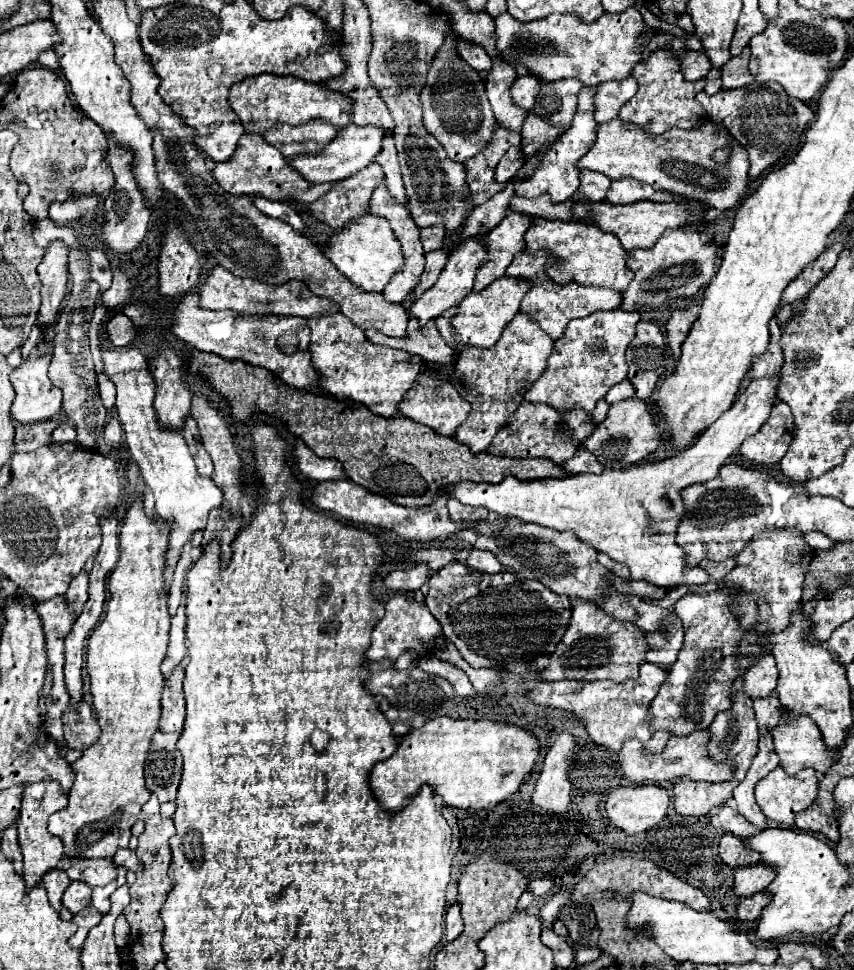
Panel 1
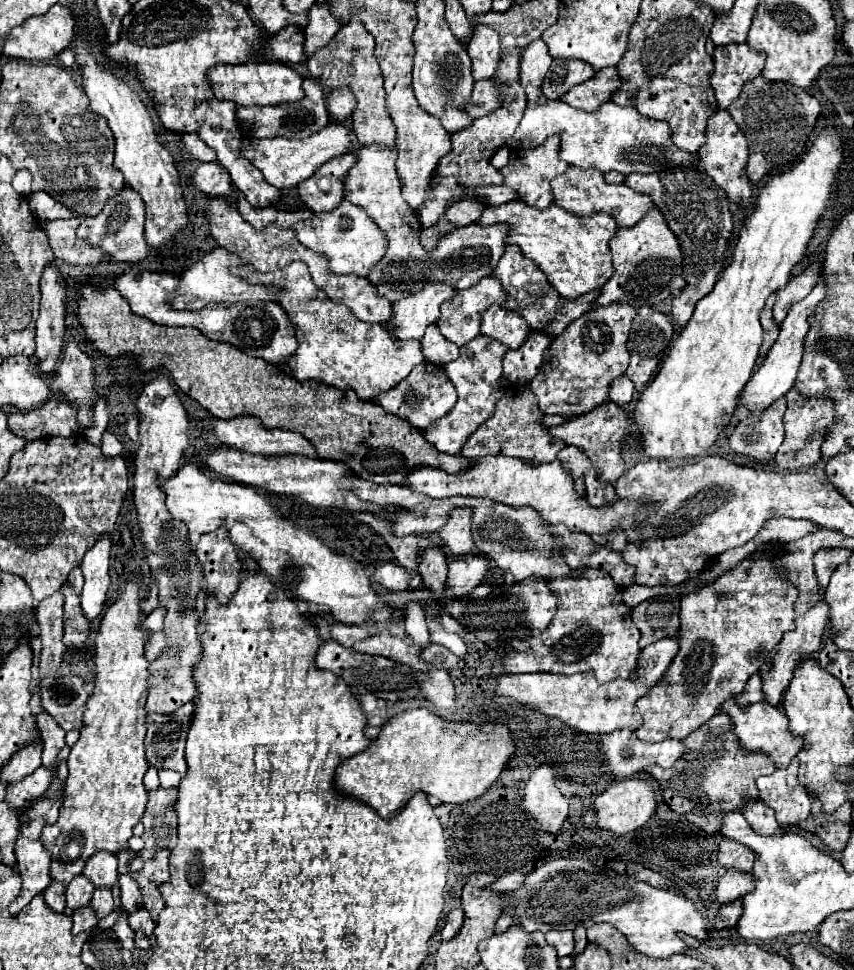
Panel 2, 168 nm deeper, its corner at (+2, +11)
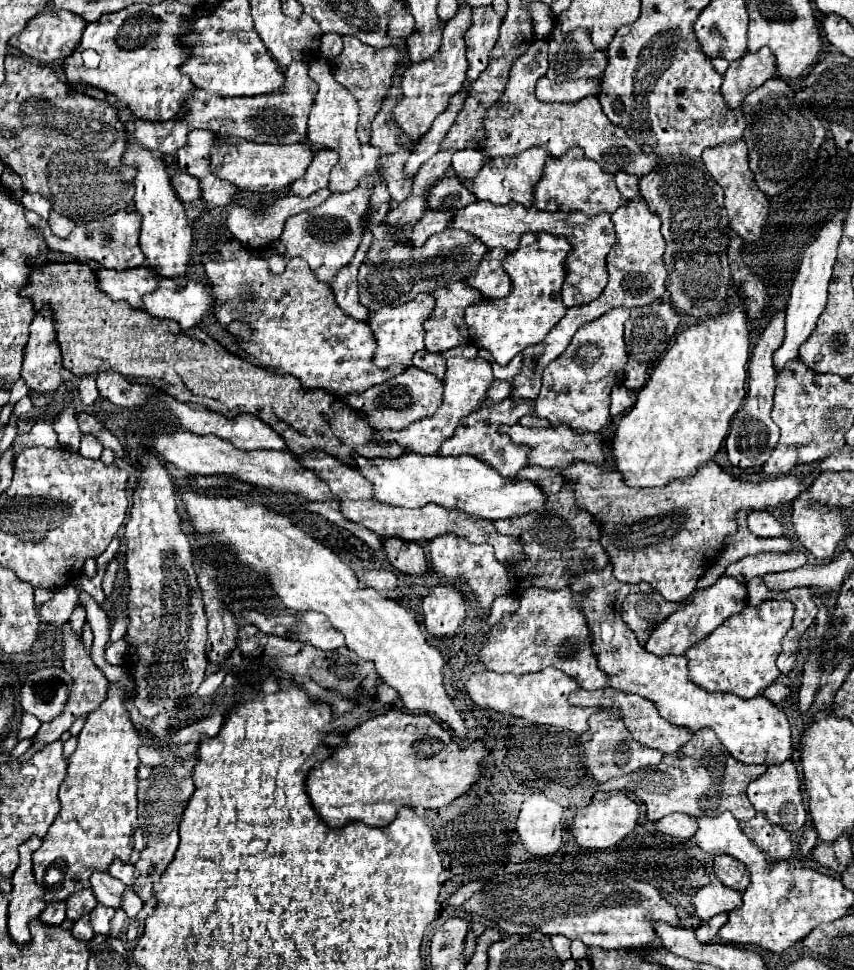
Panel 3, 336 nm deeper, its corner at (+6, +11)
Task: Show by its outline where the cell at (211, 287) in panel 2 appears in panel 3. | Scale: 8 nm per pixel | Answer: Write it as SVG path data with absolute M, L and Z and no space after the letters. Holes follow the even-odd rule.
M160 279L158 289L150 293L146 299L142 299L142 309L148 311L152 317L158 319L174 319L182 329L190 329L200 323L200 319L212 309L212 297L210 297L210 287L204 285L202 281L188 281L184 289L178 289L172 279Z

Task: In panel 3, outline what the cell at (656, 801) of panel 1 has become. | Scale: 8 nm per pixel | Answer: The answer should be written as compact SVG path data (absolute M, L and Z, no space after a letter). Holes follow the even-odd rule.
M612 795L602 801L594 801L588 807L580 809L572 821L572 835L578 847L582 849L608 849L622 841L638 823L640 807L626 795Z

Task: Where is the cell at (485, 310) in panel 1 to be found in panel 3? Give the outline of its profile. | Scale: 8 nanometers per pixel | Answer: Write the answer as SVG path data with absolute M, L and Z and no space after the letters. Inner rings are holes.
M456 281L456 283L434 289L432 295L434 295L436 303L434 303L434 309L432 309L430 317L426 319L426 325L424 325L424 331L426 331L424 345L426 345L426 349L430 353L442 353L442 351L448 351L456 345L468 343L468 331L466 331L466 323L464 323L464 309L468 305L474 305L474 303L482 301L484 299L482 293L472 289L466 281Z

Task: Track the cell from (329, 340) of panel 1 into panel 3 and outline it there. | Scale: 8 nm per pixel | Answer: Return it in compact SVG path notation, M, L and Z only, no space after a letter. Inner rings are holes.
M236 239L232 241L220 241L214 247L210 247L202 255L202 265L206 269L206 275L212 285L212 293L216 299L214 315L222 329L228 329L232 321L242 321L250 325L252 335L246 341L238 341L238 347L252 357L252 361L264 369L270 369L274 373L294 375L300 379L304 391L310 389L324 389L332 395L348 395L348 393L362 393L362 389L368 389L370 385L380 385L396 375L400 375L404 369L378 369L372 361L372 353L376 349L376 341L370 333L368 323L358 323L352 317L346 317L342 309L334 303L334 295L330 293L328 283L320 283L312 273L306 261L302 259L290 259L286 265L286 271L280 275L274 275L268 269L268 263L264 257L250 253L248 249L240 247Z

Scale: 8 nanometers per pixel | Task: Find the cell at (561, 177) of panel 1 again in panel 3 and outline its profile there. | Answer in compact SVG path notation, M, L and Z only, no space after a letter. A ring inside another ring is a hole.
M534 147L534 149L522 151L518 155L488 157L488 159L484 159L478 175L474 179L464 179L462 185L466 185L466 189L470 193L474 193L474 197L478 201L490 201L494 205L506 205L506 203L514 201L524 207L530 207L532 197L534 197L534 187L540 181L548 159L550 159L550 153L544 147Z

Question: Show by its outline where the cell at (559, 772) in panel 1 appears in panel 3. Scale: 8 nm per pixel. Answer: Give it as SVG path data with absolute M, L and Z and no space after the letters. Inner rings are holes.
M542 793L524 799L516 825L518 839L532 857L552 857L562 847L562 807Z

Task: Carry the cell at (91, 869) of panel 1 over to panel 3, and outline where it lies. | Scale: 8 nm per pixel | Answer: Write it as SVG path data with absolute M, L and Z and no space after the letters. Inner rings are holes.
M94 873L90 877L90 883L98 903L114 909L122 907L122 893L126 889L122 881L116 881L114 877L110 877L110 873Z

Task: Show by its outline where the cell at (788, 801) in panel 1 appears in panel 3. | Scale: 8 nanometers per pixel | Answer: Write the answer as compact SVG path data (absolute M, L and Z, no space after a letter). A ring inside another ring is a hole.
M784 761L782 765L770 765L768 771L758 777L756 781L752 781L748 785L748 799L754 805L756 811L762 811L766 815L766 819L778 827L782 827L784 831L788 831L790 835L794 835L796 831L800 831L808 819L808 811L804 807L804 799L802 799L802 787L800 787L800 779L796 773L796 765L794 761Z

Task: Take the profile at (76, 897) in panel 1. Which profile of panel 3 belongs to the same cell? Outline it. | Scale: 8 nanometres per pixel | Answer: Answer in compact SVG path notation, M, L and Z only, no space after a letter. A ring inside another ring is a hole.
M82 889L82 891L74 893L74 895L66 901L66 907L68 907L66 917L68 917L70 921L78 921L82 915L88 915L96 905L98 905L98 901L96 901L92 889Z

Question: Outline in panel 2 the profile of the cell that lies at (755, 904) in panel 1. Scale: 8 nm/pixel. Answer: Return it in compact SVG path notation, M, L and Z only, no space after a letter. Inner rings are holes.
M732 901L730 905L724 905L720 909L720 913L716 915L716 923L714 929L726 929L726 927L734 927L738 923L738 917L742 917L742 901Z

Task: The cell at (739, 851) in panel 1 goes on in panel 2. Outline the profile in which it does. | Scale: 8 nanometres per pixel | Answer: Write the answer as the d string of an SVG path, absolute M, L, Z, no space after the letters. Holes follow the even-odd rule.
M722 837L718 845L718 861L724 867L740 869L740 871L752 871L756 853L752 849L746 849L746 845L736 845L728 837Z

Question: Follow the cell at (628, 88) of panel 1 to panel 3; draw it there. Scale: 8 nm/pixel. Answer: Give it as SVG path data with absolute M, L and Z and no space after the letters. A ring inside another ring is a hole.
M540 77L536 83L536 97L546 103L576 103L586 95L596 93L600 87L598 79L578 79L554 83L548 77Z

